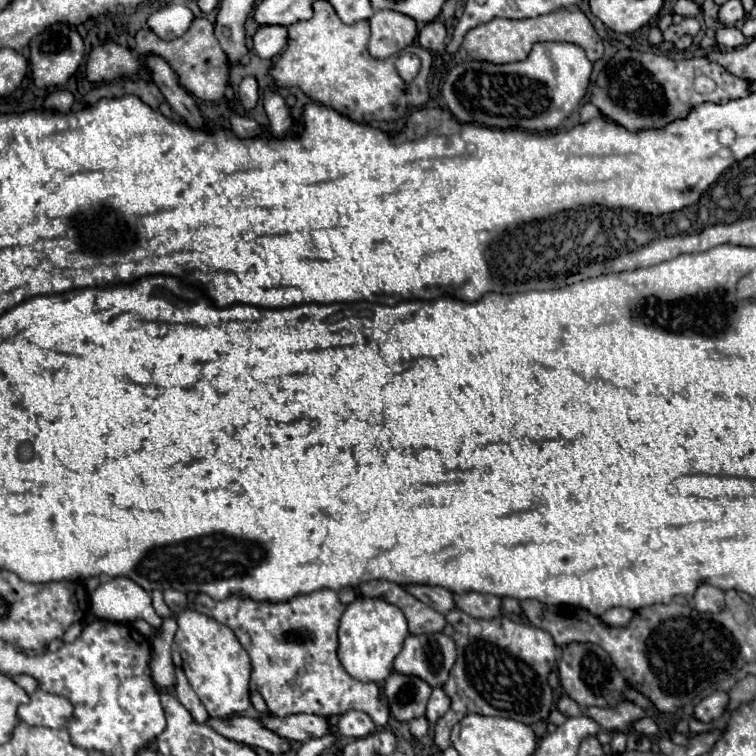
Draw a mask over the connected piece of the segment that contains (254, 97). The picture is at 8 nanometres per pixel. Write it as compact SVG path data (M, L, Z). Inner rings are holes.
M244 77L244 81L240 83L240 91L238 91L240 103L246 111L254 109L254 105L258 103L258 85L254 77Z

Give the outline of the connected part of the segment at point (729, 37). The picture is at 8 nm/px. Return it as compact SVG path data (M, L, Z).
M724 27L722 31L716 33L716 39L718 39L718 45L726 49L736 49L746 43L746 37L736 27Z

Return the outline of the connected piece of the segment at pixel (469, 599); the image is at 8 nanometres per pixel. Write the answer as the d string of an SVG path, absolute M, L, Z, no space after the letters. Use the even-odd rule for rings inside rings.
M462 593L454 595L456 607L476 619L492 619L500 615L500 597L496 595L482 595L482 593Z

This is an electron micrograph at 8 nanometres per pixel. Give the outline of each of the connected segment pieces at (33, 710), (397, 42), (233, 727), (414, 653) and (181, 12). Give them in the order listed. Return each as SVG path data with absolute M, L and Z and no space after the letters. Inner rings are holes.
M38 689L30 695L30 703L18 707L18 717L28 725L62 729L72 717L72 703L62 695Z
M376 11L368 21L372 27L368 51L376 59L400 53L418 35L416 21L396 11Z
M238 715L230 719L208 719L206 725L210 725L216 733L220 733L226 739L246 743L248 747L262 747L270 753L284 753L288 751L288 743L284 743L278 735L262 727L256 719Z
M444 633L408 635L394 661L394 669L404 675L416 675L432 687L440 687L446 683L454 663L456 643L452 637Z
M176 3L176 5L166 5L156 13L152 13L148 25L156 35L160 35L160 39L170 41L184 35L192 25L192 21L194 21L194 13L186 5Z

